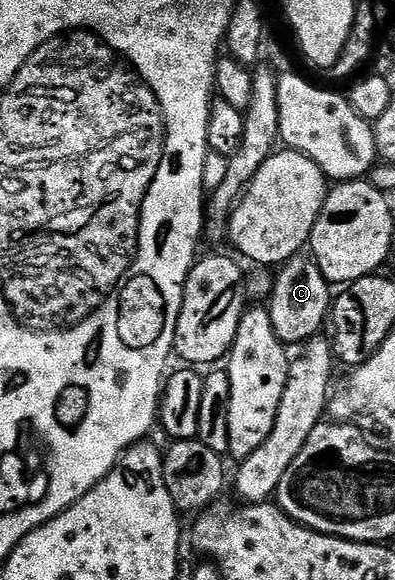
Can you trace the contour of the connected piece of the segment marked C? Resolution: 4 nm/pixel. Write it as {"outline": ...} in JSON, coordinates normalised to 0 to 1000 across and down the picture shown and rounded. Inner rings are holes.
{"outline":[[[749,441],[716,453],[694,474],[681,509],[691,572],[722,593],[775,593],[820,567],[843,519],[843,493],[823,483],[813,462],[785,441]],[[709,471],[709,472],[706,472]],[[706,472],[706,474],[704,474]]]}

